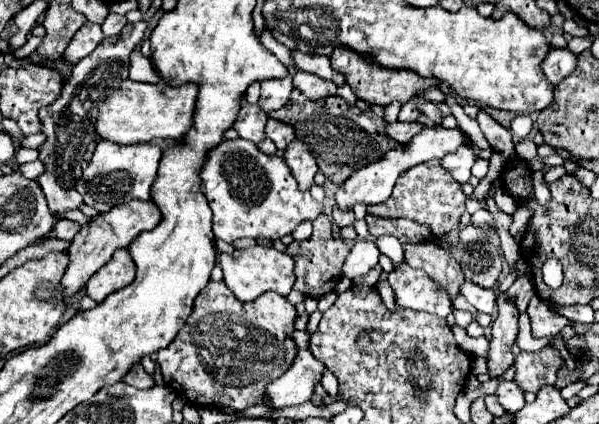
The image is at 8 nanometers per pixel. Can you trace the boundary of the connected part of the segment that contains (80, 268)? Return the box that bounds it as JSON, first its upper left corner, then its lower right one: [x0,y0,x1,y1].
[63,200,163,296]

